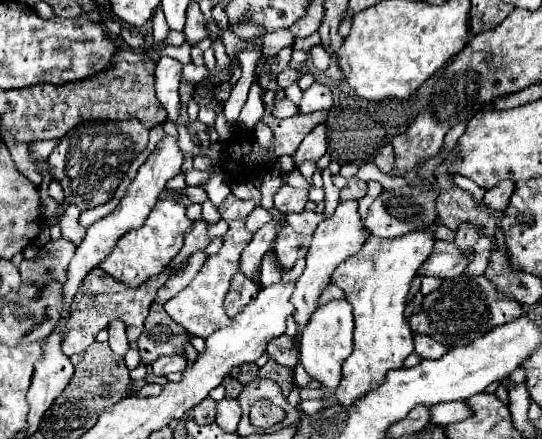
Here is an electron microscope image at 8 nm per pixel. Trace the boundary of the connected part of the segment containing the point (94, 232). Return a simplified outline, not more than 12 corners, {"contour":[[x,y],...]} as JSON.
{"contour":[[166,135],[116,209],[86,229],[68,265],[60,315],[130,229],[140,229],[182,151]]}

